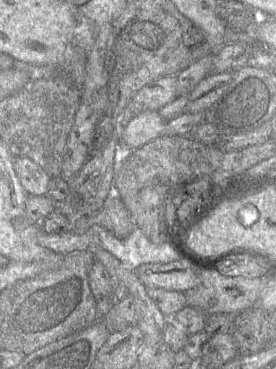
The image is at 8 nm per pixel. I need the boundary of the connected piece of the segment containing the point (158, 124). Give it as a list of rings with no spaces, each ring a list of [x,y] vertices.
[[[144,111],[133,117],[124,127],[123,145],[137,149],[165,134],[166,122],[158,111]]]

